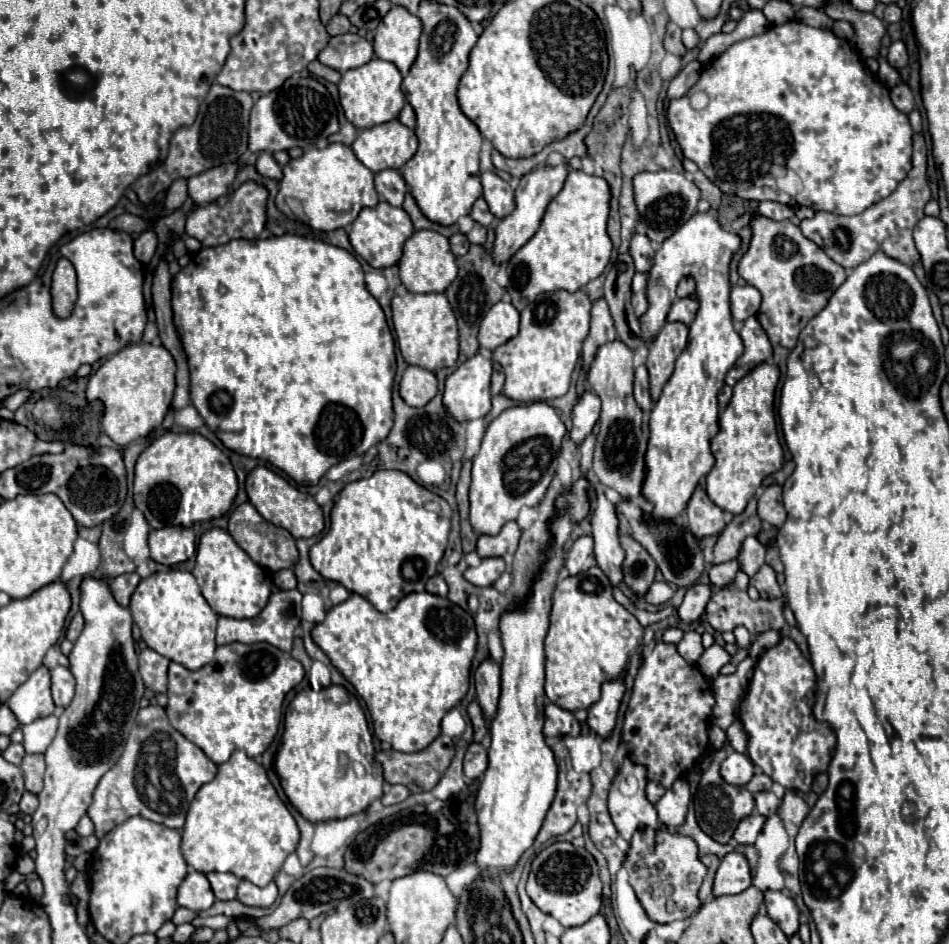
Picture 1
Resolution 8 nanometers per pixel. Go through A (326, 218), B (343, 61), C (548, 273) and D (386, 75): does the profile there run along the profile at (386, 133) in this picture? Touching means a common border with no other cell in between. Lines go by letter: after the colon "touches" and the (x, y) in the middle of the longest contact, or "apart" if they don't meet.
A: touches (361, 161)
B: apart
C: apart
D: touches (378, 123)

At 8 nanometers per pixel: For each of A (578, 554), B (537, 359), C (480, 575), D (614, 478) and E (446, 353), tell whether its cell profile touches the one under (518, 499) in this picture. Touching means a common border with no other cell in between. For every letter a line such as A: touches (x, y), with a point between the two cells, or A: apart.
A: apart
B: touches (532, 402)
C: apart
D: apart
E: apart

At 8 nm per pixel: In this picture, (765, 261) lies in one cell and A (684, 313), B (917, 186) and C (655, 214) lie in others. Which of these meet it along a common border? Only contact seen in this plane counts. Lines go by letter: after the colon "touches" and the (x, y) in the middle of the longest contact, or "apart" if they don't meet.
A: apart
B: touches (821, 249)
C: apart

